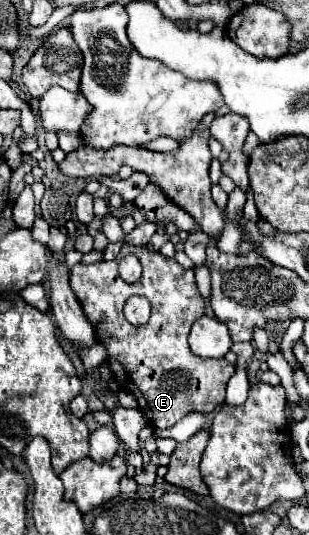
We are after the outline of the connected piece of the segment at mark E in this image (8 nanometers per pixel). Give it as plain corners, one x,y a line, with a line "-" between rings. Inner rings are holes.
134,245
134,255
140,259
144,271
142,277
136,283
124,283
118,275
118,261
100,261
94,265
78,263
72,267
70,273
70,287
82,305
82,311
88,319
88,323
96,331
96,339
106,347
106,365
110,367
114,379
138,401
138,409
144,413
146,421
154,429
168,429
176,421
180,421
190,411
202,411
210,413
216,409
216,405
224,403
226,383
234,375
234,365
226,359
200,359
196,357
188,347
188,333
190,325
194,325
196,319
204,315
204,299
198,293
194,271
184,269
176,263
176,259
164,257
160,251
150,251
146,245
-
132,295
142,295
152,305
152,315
146,325
132,325
124,319
122,307

